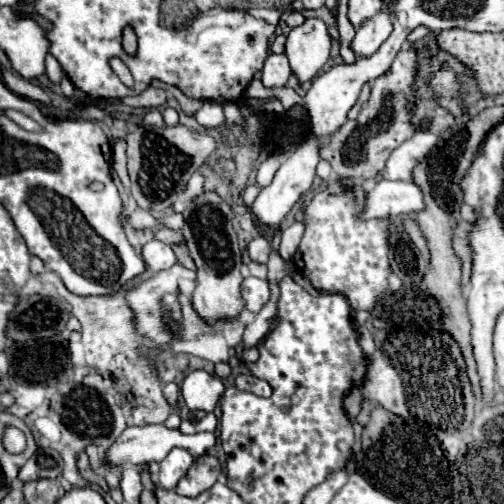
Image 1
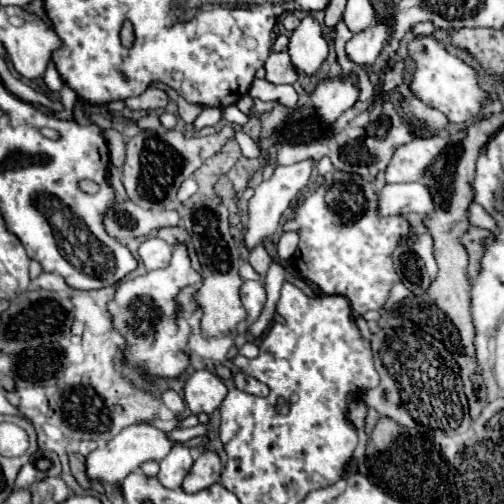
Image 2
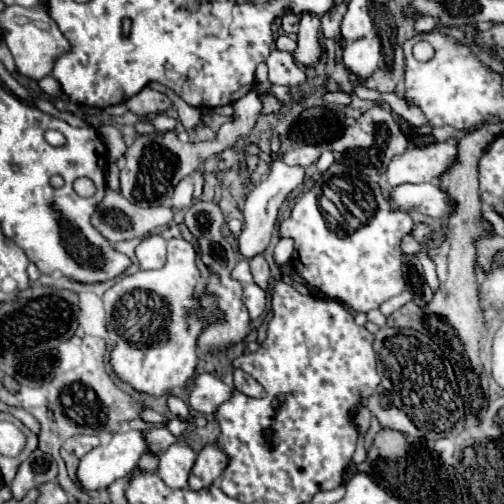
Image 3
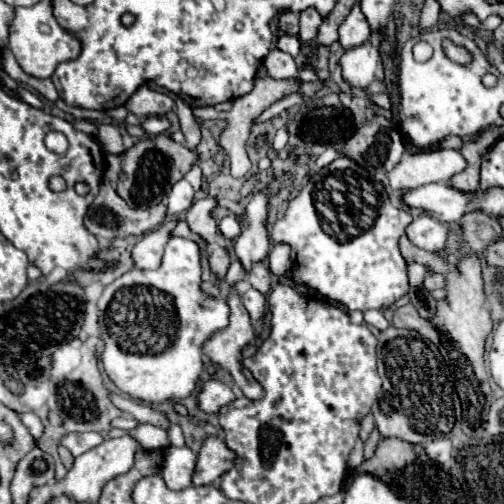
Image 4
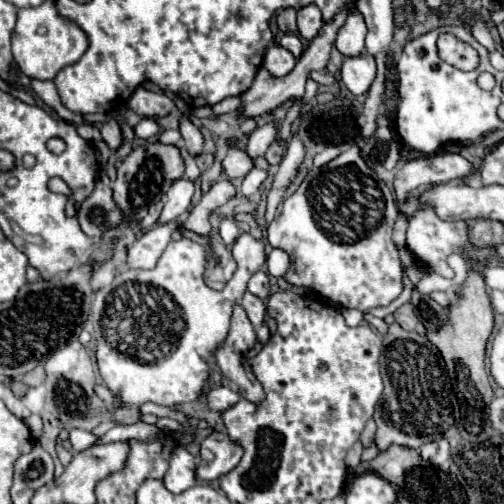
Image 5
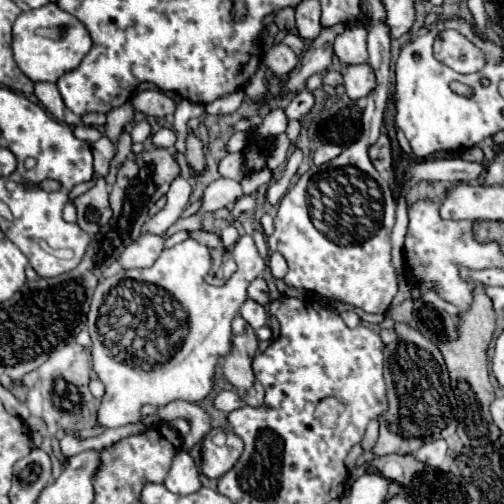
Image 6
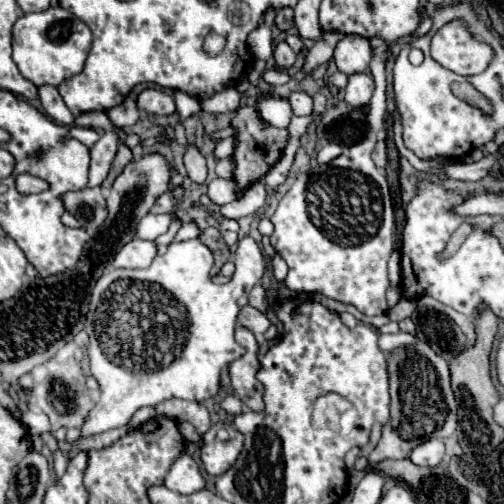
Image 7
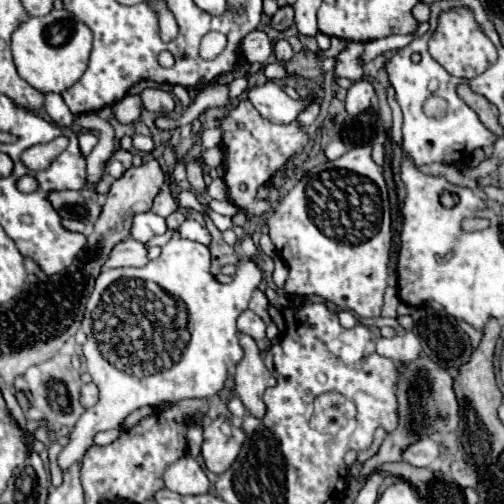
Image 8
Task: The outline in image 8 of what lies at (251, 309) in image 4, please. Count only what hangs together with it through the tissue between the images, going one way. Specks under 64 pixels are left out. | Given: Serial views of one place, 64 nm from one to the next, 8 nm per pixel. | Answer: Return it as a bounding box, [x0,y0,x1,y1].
[238,310,266,340]

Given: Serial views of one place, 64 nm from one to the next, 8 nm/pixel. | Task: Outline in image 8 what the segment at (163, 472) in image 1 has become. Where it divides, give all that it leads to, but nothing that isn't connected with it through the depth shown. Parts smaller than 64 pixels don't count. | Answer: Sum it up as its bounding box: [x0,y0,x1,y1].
[164,456,210,496]

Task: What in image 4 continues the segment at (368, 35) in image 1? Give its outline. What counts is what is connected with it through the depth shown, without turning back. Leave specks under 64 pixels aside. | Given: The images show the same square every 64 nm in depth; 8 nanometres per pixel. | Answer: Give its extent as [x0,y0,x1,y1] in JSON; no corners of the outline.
[340,42,380,90]

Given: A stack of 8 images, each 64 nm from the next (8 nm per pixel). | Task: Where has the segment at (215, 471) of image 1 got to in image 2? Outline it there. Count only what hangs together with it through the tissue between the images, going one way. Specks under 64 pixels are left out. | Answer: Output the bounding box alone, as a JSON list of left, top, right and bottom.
[182,450,222,492]

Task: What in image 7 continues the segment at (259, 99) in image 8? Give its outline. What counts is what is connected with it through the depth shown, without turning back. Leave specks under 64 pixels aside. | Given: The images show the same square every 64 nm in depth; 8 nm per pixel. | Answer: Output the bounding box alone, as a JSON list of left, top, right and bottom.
[256,94,294,128]

